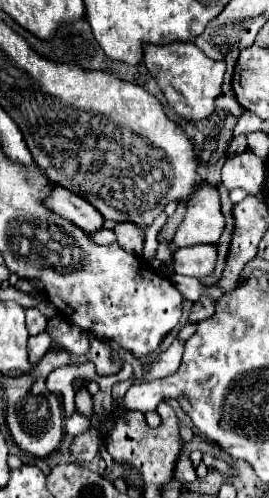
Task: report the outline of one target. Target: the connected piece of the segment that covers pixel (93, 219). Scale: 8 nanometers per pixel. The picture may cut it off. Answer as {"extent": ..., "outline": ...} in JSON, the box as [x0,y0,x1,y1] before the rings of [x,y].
{"extent":[45,187,105,233],"outline":[[[55,187],[55,191],[47,197],[45,203],[49,209],[53,209],[61,217],[73,221],[75,225],[79,225],[87,233],[95,233],[103,227],[103,221],[105,221],[103,215],[99,215],[97,209],[89,201],[71,193],[69,189]]]}

